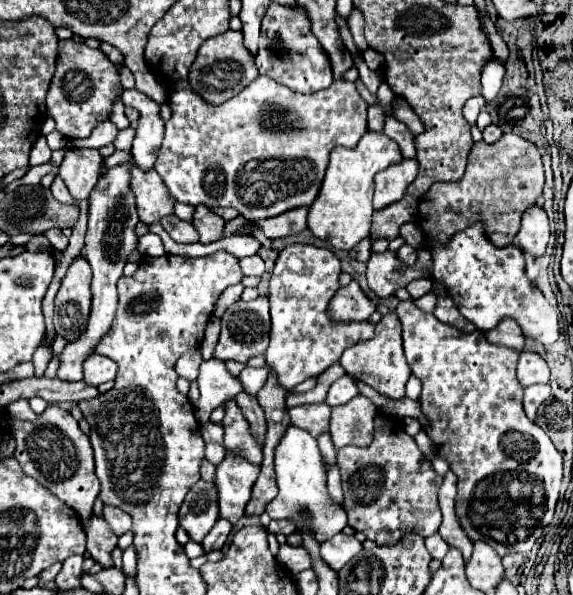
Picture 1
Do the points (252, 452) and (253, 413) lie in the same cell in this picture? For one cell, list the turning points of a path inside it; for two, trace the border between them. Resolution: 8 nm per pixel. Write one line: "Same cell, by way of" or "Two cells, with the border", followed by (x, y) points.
Two cells, with the border (234, 399), (241, 412), (245, 415), (245, 418), (249, 421), (253, 436), (262, 445)

